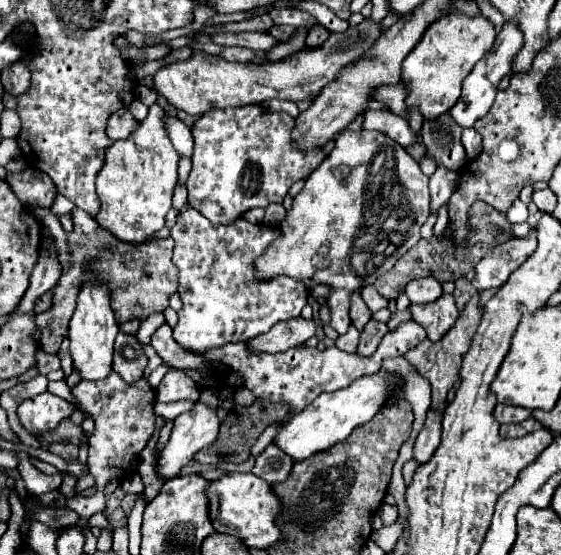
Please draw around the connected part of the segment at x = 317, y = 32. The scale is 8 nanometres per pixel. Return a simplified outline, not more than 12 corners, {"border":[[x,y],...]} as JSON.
{"border":[[317,25],[307,33],[305,47],[321,47],[329,33]]}

